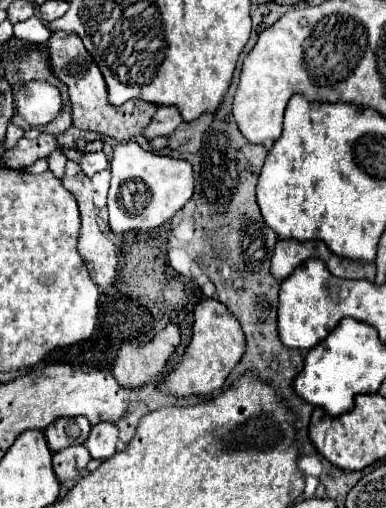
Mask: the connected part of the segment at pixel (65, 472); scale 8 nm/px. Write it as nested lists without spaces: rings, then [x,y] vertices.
[[[72,445],[66,447],[64,451],[58,451],[52,455],[52,465],[54,465],[54,473],[60,481],[70,481],[76,479],[82,469],[86,469],[86,465],[90,463],[90,453],[84,445]]]

